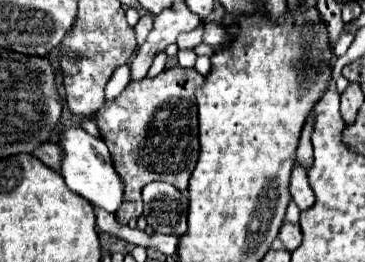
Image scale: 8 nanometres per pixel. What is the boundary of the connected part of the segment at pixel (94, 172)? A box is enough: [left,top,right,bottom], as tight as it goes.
[59,126,123,212]

